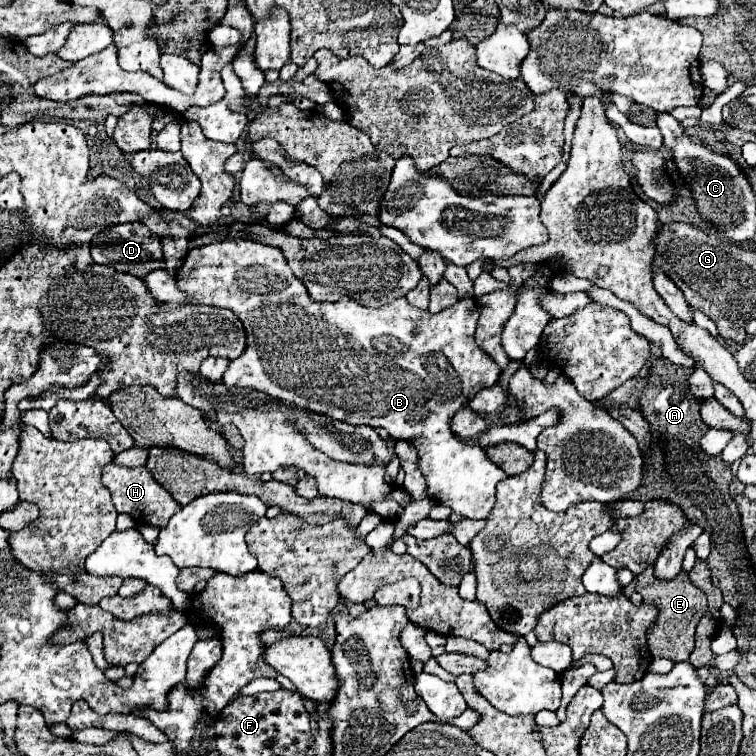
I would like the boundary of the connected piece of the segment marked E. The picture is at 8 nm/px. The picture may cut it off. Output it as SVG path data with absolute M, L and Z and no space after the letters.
M649 566L649 570L639 574L635 580L637 592L643 596L643 602L649 602L659 610L657 620L647 630L647 646L651 656L669 658L673 662L687 662L695 646L695 626L701 620L701 614L707 606L705 594L701 594L701 590L697 590L689 582L687 574L679 574L673 582L657 582L657 578L653 578L653 566Z

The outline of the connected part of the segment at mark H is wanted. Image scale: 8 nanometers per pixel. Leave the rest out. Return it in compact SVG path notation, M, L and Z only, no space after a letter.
M109 462L101 470L101 484L111 492L115 508L119 512L129 514L137 524L151 524L151 526L163 528L169 522L169 518L173 516L173 512L177 512L181 508L173 500L173 496L153 480L153 476L149 474L149 470L145 466L125 468L115 462Z

